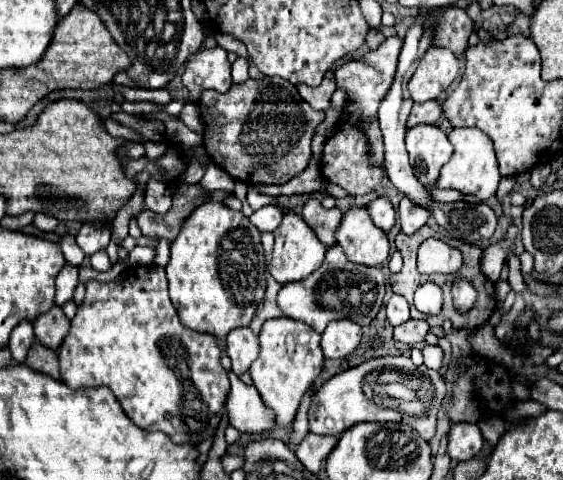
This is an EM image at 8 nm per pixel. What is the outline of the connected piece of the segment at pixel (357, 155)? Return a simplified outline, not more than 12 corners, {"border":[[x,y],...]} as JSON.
{"border":[[387,37],[335,69],[349,99],[325,141],[321,175],[349,195],[371,193],[365,121],[393,85],[403,41]]}

